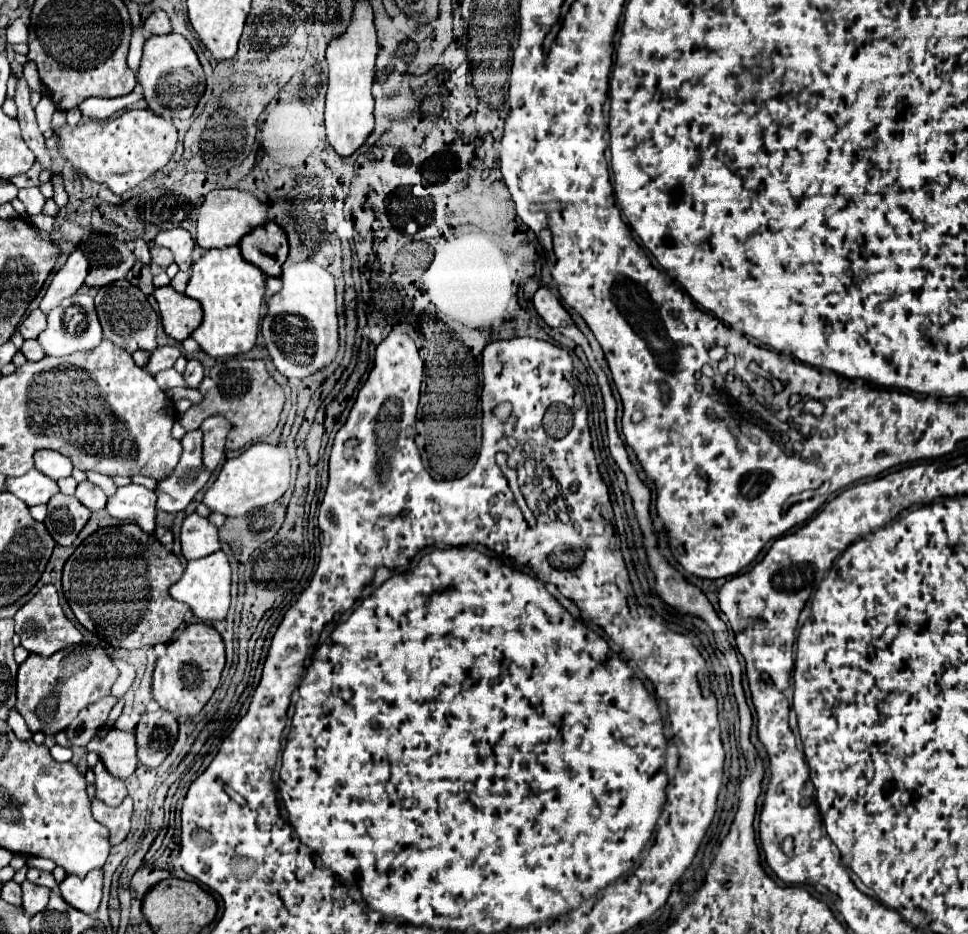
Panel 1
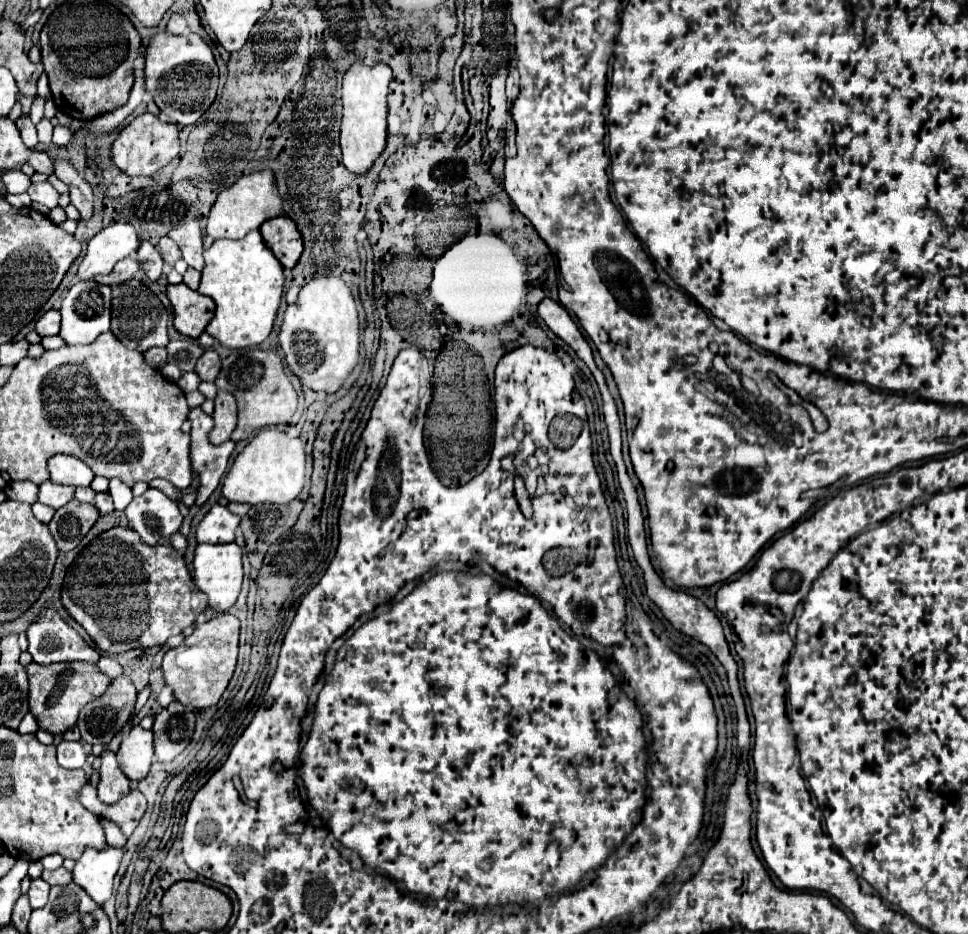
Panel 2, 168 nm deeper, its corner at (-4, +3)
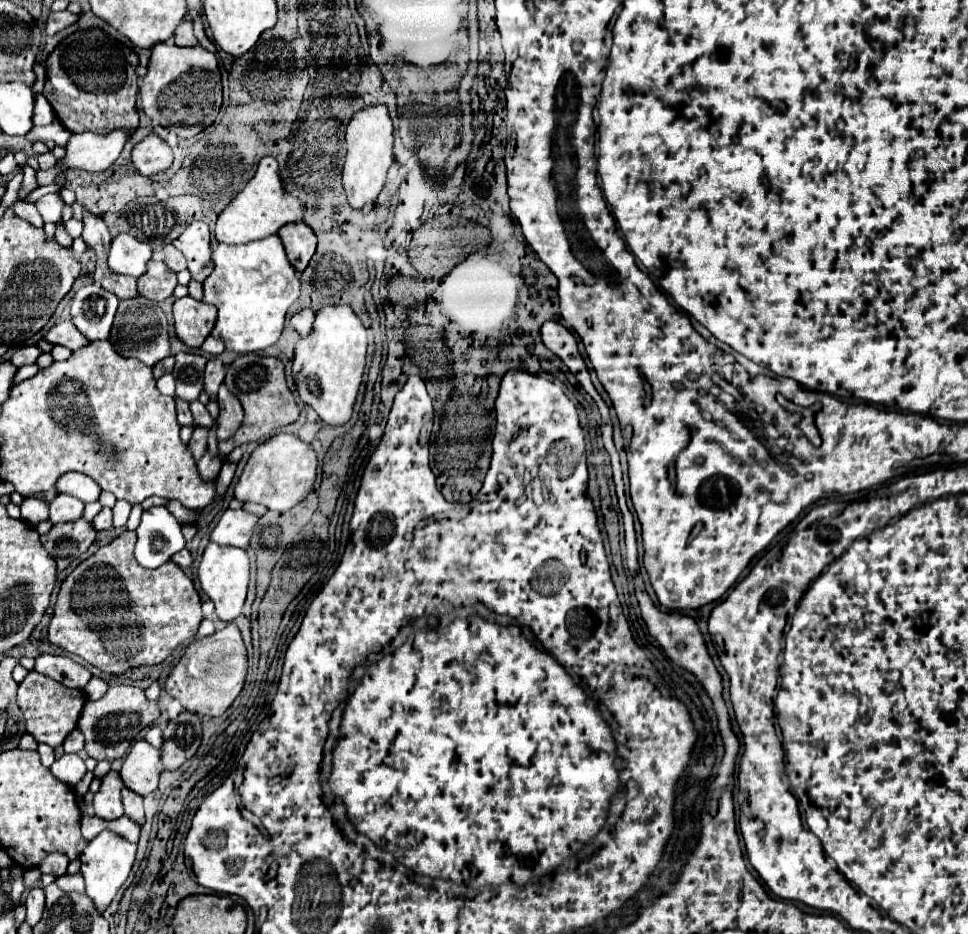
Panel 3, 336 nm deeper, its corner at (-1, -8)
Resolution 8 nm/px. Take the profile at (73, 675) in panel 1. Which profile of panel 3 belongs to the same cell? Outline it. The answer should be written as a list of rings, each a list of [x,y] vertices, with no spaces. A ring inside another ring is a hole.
[[[28,673],[28,677],[18,687],[18,707],[26,719],[26,731],[38,741],[50,747],[58,747],[64,743],[66,735],[76,727],[80,711],[84,707],[84,693],[76,689],[68,689],[62,683],[56,683],[40,673]]]

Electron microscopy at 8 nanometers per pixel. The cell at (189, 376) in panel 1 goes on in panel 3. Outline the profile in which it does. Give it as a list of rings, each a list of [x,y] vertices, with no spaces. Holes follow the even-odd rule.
[[[212,357],[212,359],[208,361],[206,373],[204,373],[204,387],[206,387],[206,393],[214,395],[214,393],[218,391],[218,387],[222,385],[224,375],[226,375],[224,363],[222,363],[218,357]]]

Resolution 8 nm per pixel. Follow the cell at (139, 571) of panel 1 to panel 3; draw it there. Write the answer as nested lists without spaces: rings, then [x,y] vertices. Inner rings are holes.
[[[124,531],[110,545],[100,547],[92,557],[82,561],[62,583],[58,601],[54,607],[54,617],[48,625],[48,641],[74,653],[110,675],[122,675],[128,669],[140,665],[158,665],[172,651],[196,637],[198,625],[202,621],[200,595],[194,589],[192,579],[172,561],[158,569],[144,569],[136,563],[134,548],[136,534],[134,531]]]

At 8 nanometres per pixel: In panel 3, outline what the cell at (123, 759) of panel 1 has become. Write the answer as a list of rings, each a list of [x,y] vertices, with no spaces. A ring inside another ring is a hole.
[[[140,739],[132,745],[124,759],[120,777],[128,789],[138,795],[148,795],[158,787],[160,777],[160,749]]]

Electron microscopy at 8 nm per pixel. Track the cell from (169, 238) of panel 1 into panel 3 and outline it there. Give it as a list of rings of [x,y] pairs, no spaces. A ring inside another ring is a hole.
[[[202,221],[190,223],[186,231],[172,241],[172,245],[180,249],[188,259],[188,271],[192,273],[192,279],[204,281],[212,273],[214,263],[210,259],[212,249],[210,249],[210,231],[206,223]]]

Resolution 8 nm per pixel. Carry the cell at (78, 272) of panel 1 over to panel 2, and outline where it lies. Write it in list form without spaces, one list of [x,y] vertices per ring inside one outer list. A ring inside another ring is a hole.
[[[117,222],[103,228],[87,242],[87,254],[79,264],[77,278],[91,280],[97,274],[107,274],[125,256],[131,256],[139,248],[137,232],[131,224]]]

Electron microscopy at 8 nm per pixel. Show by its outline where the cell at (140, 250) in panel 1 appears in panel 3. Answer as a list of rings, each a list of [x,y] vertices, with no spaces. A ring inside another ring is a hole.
[[[152,259],[152,263],[148,263],[148,271],[138,279],[138,293],[150,301],[164,301],[172,295],[176,285],[176,273],[162,261]]]

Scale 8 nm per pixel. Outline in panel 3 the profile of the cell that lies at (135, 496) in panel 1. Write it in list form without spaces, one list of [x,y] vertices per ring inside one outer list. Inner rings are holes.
[[[164,505],[152,507],[142,513],[136,535],[136,561],[146,569],[156,569],[164,565],[186,545],[180,523]]]

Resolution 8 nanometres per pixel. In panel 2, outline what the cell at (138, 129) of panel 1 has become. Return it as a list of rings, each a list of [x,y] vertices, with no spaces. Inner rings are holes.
[[[145,112],[141,116],[135,116],[115,138],[115,142],[109,148],[109,156],[113,164],[125,172],[127,176],[151,176],[159,168],[167,166],[173,158],[179,154],[179,138],[177,138],[177,126],[169,122],[161,122],[155,114]]]

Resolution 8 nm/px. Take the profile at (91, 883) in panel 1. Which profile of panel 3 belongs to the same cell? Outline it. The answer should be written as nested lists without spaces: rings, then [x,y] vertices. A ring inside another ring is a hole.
[[[100,831],[82,851],[80,859],[82,859],[82,875],[86,879],[86,895],[96,903],[98,911],[102,911],[110,905],[116,891],[122,887],[122,883],[130,875],[130,869],[136,859],[136,845],[126,841],[114,831]]]

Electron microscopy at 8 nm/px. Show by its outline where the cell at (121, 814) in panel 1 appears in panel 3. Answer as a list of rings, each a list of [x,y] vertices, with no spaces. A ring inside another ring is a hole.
[[[122,789],[122,801],[124,801],[124,811],[130,819],[134,819],[136,823],[142,825],[144,819],[144,807],[142,807],[142,797],[130,789]]]

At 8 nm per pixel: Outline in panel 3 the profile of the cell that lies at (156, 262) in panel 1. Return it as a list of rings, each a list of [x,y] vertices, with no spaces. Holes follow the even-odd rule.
[[[170,243],[164,245],[164,263],[166,263],[166,267],[172,269],[174,273],[186,269],[186,259],[184,259],[184,255],[182,255],[174,245],[170,245]]]

